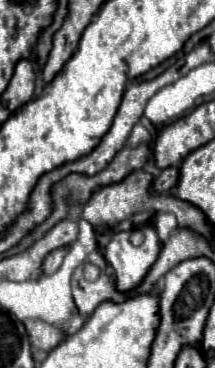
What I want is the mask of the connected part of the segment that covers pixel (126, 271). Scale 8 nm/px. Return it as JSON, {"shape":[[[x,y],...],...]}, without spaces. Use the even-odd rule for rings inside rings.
{"shape":[[[152,224],[144,226],[144,242],[134,246],[130,232],[118,232],[106,248],[106,262],[114,270],[118,292],[130,292],[142,284],[152,264],[158,260],[160,240]]]}

